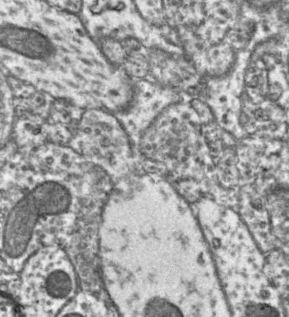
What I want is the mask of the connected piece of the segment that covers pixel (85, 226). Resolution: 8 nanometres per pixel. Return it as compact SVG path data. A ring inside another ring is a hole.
M92 191L82 199L78 225L68 237L65 251L78 277L79 290L98 294L102 288L99 257L99 228L110 193Z

